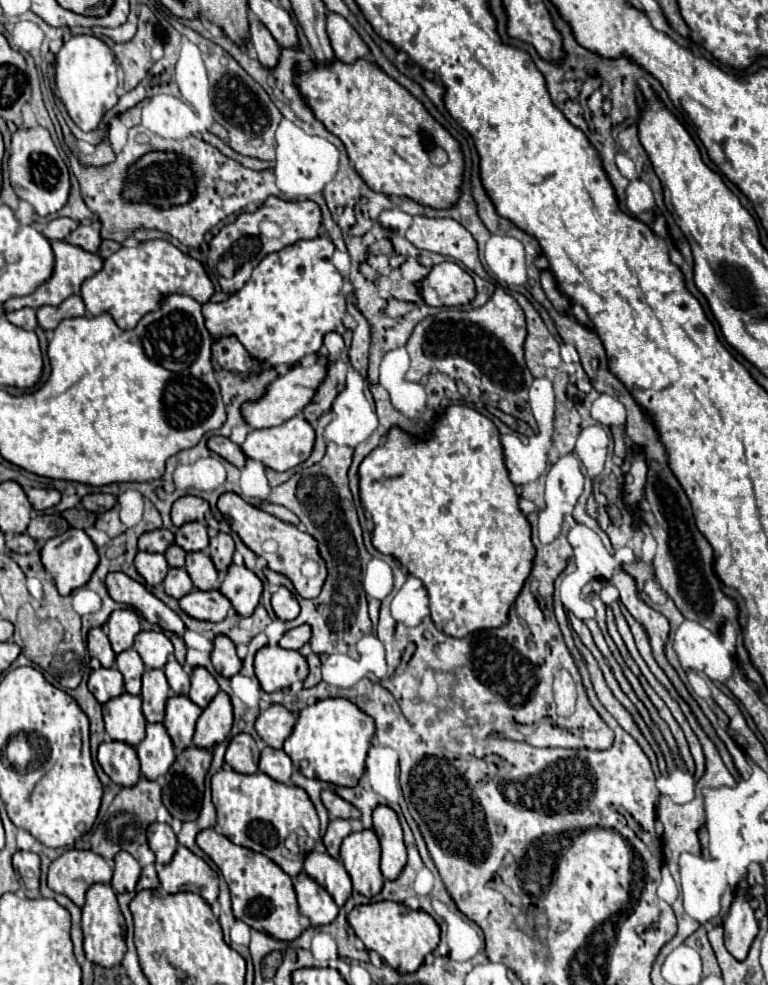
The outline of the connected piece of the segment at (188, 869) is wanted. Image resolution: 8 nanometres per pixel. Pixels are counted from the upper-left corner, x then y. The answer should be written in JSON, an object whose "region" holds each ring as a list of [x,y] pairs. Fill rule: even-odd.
{"region":[[[185,847],[177,849],[171,863],[157,865],[157,875],[165,893],[191,891],[201,895],[209,905],[219,897],[217,873]]]}

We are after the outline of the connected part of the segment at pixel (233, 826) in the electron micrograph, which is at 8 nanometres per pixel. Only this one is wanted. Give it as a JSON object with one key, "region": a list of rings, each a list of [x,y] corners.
{"region":[[[223,767],[221,771],[217,771],[211,777],[211,793],[213,793],[215,809],[217,809],[217,823],[221,825],[223,835],[231,843],[267,855],[289,877],[297,877],[303,871],[305,855],[313,851],[313,847],[315,847],[315,843],[319,839],[319,817],[317,817],[317,811],[315,811],[309,795],[301,787],[277,783],[265,773],[243,775],[243,773],[233,771],[231,767]]]}

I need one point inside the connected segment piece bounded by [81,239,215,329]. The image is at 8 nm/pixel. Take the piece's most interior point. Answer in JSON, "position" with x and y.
{"position":[132,281]}

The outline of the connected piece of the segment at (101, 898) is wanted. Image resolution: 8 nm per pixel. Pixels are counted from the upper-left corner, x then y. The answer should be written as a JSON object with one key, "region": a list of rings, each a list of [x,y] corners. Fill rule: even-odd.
{"region":[[[93,885],[87,891],[87,901],[83,905],[83,949],[85,949],[85,957],[91,963],[97,963],[101,967],[115,967],[121,963],[127,947],[125,947],[125,919],[123,913],[117,905],[117,897],[113,893],[113,889],[109,885]]]}

